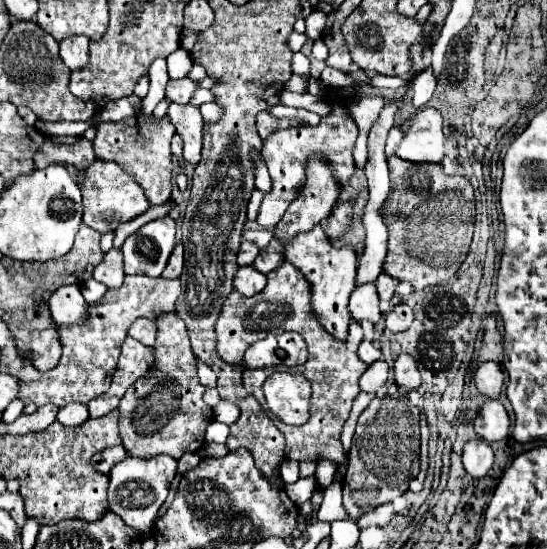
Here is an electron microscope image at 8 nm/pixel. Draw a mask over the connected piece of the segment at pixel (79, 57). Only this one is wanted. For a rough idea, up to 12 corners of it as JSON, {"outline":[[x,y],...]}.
{"outline":[[90,39],[60,41],[60,57],[70,69],[88,65]]}

